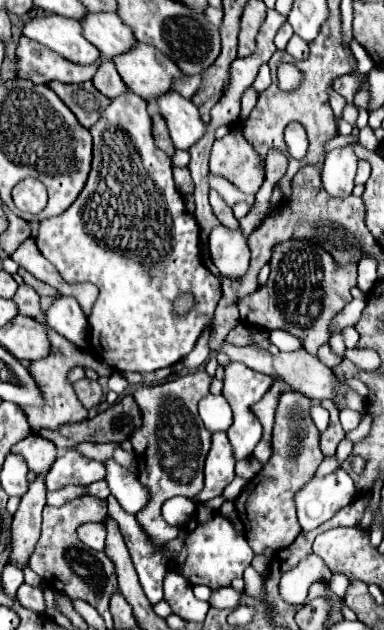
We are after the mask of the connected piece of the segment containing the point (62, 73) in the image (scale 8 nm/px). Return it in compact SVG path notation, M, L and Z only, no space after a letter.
M22 36L18 44L20 78L32 80L34 84L48 84L52 80L58 80L64 84L80 84L80 82L92 80L100 64L102 64L102 58L96 60L96 64L88 64L88 66L72 64L62 56L58 56L56 52L44 48L42 44L28 40L26 36Z

